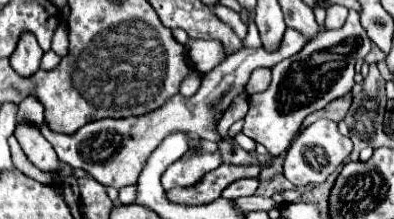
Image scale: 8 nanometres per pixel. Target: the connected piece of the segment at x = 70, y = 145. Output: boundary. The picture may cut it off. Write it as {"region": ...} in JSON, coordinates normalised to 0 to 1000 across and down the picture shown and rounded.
{"region":[[[728,128],[728,146],[718,164],[718,201],[708,210],[703,237],[678,237],[668,219],[602,228],[591,256],[576,256],[576,274],[561,283],[551,311],[525,329],[525,347],[510,374],[510,402],[480,457],[459,447],[449,429],[434,457],[424,457],[409,493],[398,493],[393,511],[383,511],[373,530],[332,530],[332,539],[302,539],[302,548],[292,548],[292,539],[241,548],[241,557],[216,566],[201,603],[190,603],[180,621],[145,612],[119,575],[119,557],[109,557],[104,612],[129,648],[150,731],[170,740],[185,767],[211,767],[216,785],[231,795],[231,813],[241,813],[261,849],[287,849],[302,868],[322,840],[343,840],[343,822],[353,813],[378,712],[398,685],[398,667],[414,648],[414,630],[429,603],[470,594],[470,603],[500,612],[505,630],[520,630],[520,639],[546,639],[546,648],[561,639],[561,612],[551,612],[551,594],[541,584],[541,557],[556,548],[561,521],[581,493],[591,447],[612,420],[617,384],[627,384],[632,338],[647,311],[693,311],[703,283],[754,247],[774,192],[779,183],[769,183],[769,164],[759,164],[759,146]]]}

